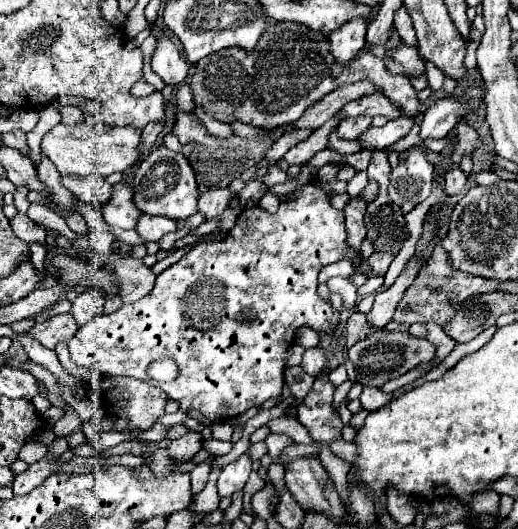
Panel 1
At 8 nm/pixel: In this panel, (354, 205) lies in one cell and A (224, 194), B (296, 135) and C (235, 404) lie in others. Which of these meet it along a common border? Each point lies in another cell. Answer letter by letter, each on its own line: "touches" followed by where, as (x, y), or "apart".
A: apart
B: apart
C: touches (347, 233)

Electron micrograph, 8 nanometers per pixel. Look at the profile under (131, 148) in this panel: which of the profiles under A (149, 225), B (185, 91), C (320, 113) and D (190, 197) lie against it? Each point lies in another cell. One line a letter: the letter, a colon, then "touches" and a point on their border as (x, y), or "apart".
A: apart
B: apart
C: apart
D: touches (137, 163)

